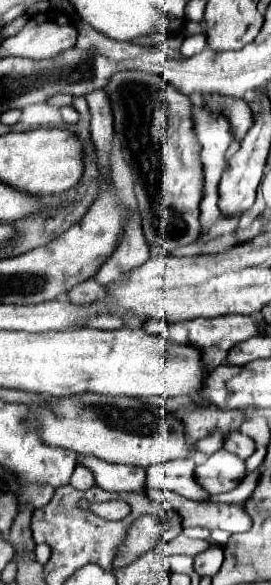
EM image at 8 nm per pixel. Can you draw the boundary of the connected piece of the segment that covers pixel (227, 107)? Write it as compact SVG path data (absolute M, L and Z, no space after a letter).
M202 94L200 104L210 108L212 112L218 112L230 120L230 132L236 142L246 136L250 124L254 124L252 108L246 100L232 98L232 96L222 96L222 94Z

